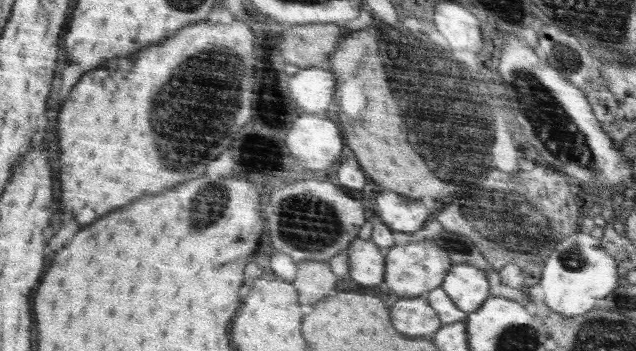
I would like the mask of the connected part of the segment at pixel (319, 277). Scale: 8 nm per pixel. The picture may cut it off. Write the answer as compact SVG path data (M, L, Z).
M327 261L299 262L297 266L293 282L296 282L296 290L302 292L300 298L304 298L306 304L320 302L334 288L334 284L340 282Z

